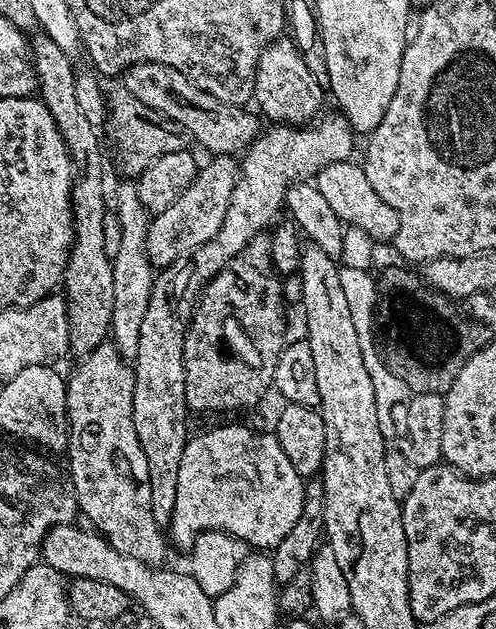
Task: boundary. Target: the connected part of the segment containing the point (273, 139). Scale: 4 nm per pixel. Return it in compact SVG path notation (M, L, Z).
M339 112L326 114L303 126L269 125L247 147L243 155L245 158L239 159L226 218L222 220L218 232L206 244L178 256L178 260L163 267L153 277L150 304L146 304L146 317L142 320L138 352L134 359L136 379L132 407L134 432L138 432L138 444L142 444L142 452L146 452L146 468L150 468L150 508L154 512L154 520L162 528L172 521L174 499L178 496L178 464L182 464L184 449L190 437L184 338L188 334L188 324L192 321L192 311L208 281L236 255L241 254L253 238L273 225L272 217L279 210L285 209L288 189L294 182L315 179L316 174L326 165L349 161L353 157L352 126Z

